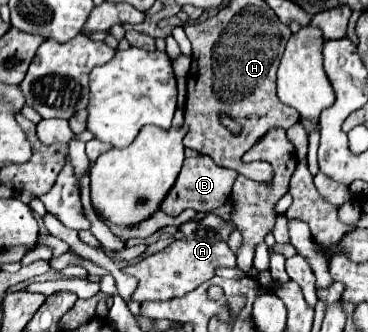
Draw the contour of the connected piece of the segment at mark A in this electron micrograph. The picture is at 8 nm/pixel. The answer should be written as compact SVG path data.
M209 213L205 219L201 221L189 221L185 225L181 225L181 233L185 235L183 241L173 241L167 249L151 255L151 257L145 257L145 259L139 259L135 265L129 265L125 271L135 275L139 279L139 287L137 291L133 293L133 299L143 303L143 301L169 301L173 297L183 297L187 295L189 291L197 289L201 283L209 281L213 275L215 275L215 269L217 267L235 267L235 253L229 249L227 245L227 239L229 239L229 233L233 231L233 225L213 213Z

